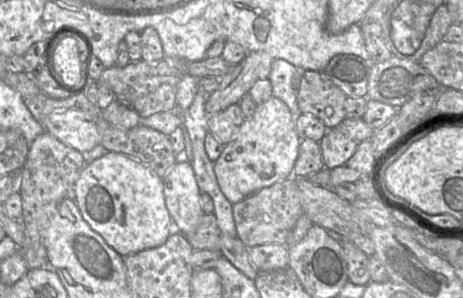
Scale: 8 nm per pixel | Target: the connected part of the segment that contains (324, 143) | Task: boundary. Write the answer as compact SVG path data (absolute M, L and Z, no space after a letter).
M327 129L319 141L322 160L326 169L343 165L355 153L358 143L338 129Z

